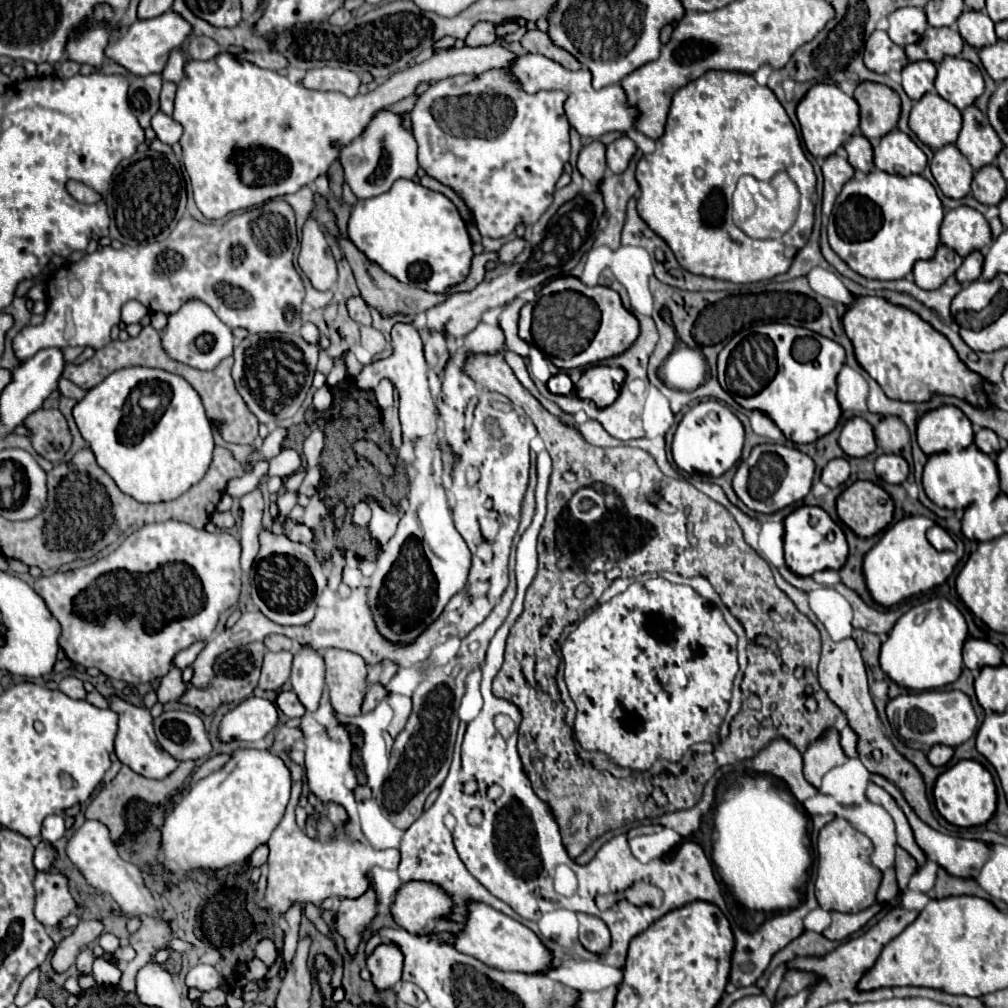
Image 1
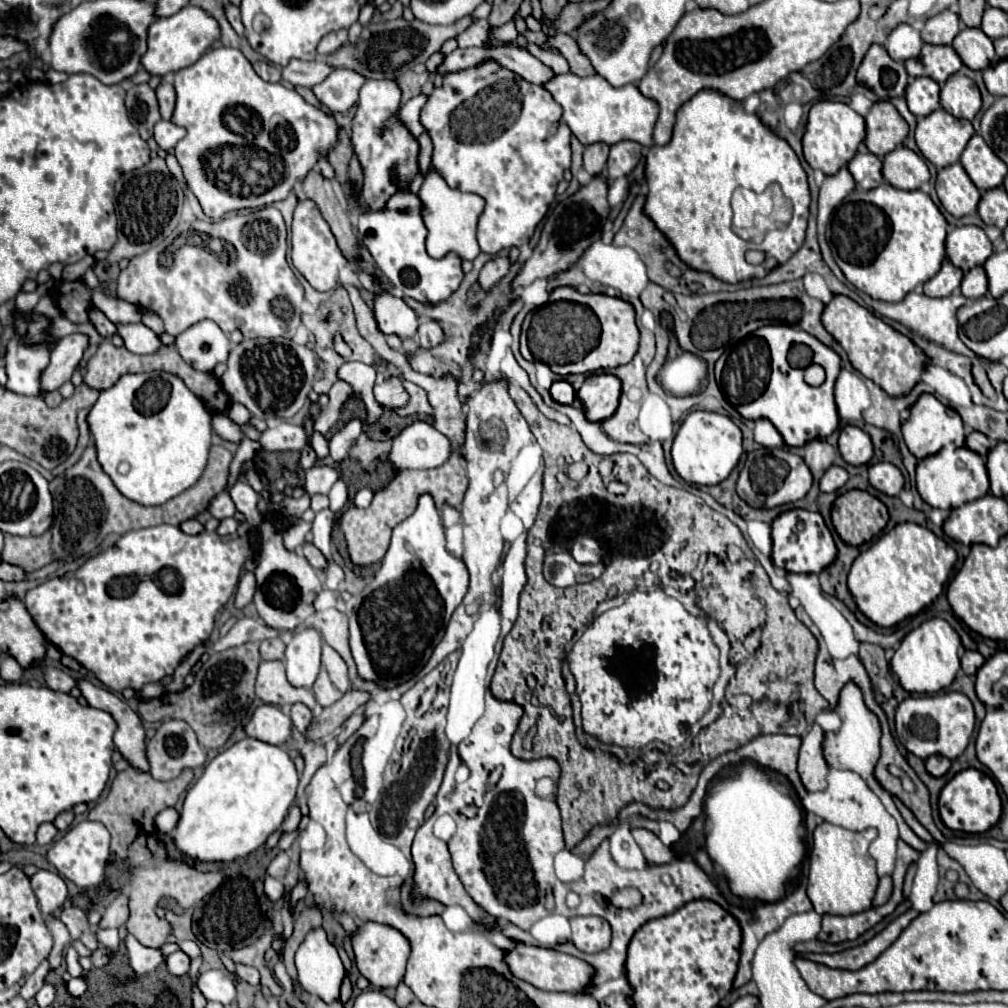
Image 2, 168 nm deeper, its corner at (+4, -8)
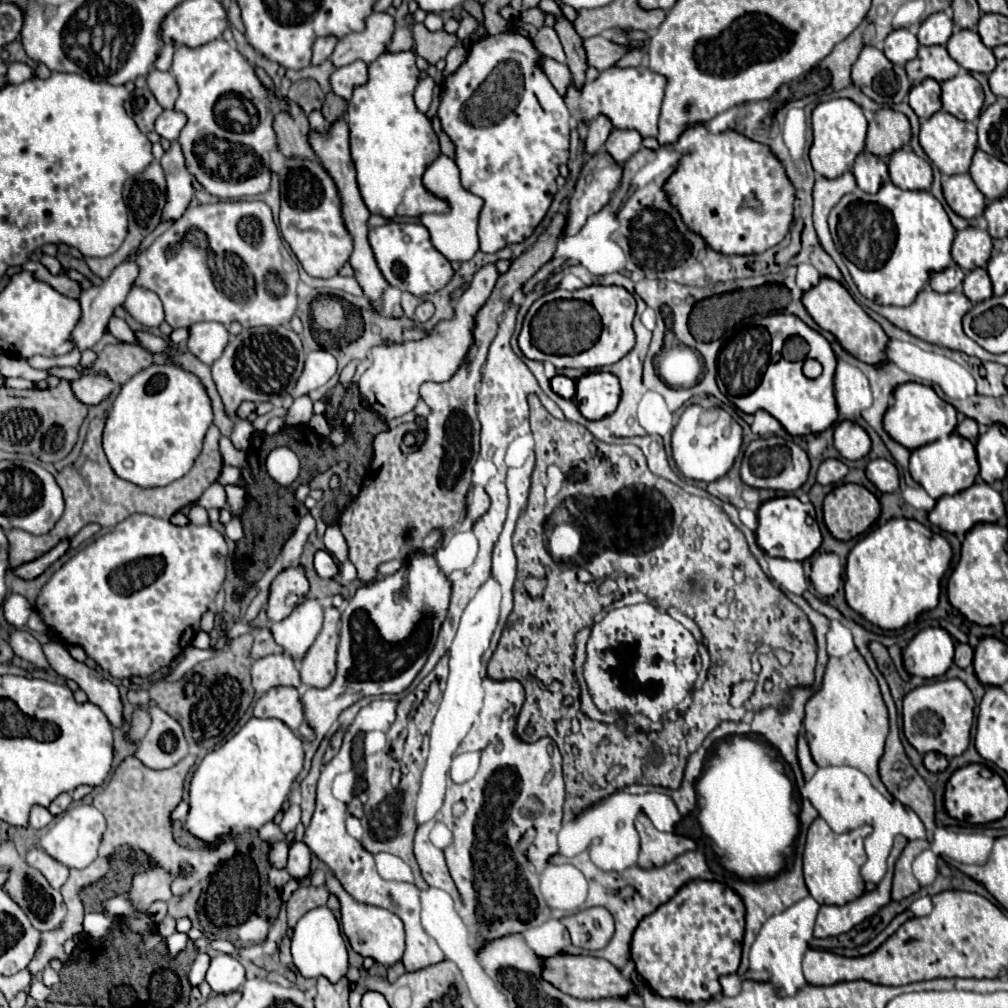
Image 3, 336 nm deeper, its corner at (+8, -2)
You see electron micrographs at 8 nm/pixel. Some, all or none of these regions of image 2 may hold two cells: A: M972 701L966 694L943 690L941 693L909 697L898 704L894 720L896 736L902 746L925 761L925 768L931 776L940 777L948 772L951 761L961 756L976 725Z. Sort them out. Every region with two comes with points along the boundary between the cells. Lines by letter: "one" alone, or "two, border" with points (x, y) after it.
A: two, border (925, 761), (932, 754), (944, 755), (950, 761)

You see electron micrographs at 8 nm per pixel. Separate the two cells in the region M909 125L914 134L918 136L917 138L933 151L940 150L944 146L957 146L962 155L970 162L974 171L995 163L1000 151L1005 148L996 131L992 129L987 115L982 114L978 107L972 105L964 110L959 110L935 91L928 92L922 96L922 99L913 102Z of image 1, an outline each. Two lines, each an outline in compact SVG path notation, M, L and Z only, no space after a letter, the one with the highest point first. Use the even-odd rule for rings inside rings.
M935 92L913 102L909 125L914 134L933 151L955 145L963 126L962 111Z
M975 105L961 110L963 126L960 135L956 139L955 146L970 162L972 169L978 171L995 163L1003 150L1002 144L996 131Z

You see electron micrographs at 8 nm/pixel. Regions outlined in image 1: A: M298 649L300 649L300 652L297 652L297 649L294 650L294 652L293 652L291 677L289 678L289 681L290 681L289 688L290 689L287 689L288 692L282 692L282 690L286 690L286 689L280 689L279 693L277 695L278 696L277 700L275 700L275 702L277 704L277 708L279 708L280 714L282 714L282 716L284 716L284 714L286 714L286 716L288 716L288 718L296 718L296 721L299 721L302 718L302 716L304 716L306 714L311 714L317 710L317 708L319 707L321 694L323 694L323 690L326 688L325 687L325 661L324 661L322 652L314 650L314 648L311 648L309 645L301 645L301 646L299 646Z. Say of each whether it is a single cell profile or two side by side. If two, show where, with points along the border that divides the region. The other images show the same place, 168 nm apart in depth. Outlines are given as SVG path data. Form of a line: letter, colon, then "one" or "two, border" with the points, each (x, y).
A: two, border (289, 689), (299, 699), (308, 713)

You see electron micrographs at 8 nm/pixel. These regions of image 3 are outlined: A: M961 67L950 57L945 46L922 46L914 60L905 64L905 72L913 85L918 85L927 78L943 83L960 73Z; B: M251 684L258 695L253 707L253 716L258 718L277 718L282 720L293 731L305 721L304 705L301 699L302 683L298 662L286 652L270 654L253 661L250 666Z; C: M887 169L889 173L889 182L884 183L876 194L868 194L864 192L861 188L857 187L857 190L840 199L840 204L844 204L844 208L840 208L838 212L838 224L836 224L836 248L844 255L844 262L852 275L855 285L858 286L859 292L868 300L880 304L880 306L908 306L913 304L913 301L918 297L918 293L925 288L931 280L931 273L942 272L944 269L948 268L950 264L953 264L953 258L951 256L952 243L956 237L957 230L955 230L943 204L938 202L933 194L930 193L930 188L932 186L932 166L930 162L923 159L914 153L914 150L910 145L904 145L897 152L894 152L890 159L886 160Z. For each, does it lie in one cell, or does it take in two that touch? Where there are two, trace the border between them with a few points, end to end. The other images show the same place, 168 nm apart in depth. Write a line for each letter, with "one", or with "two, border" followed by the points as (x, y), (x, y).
A: one
B: two, border (300, 688), (292, 685), (280, 685), (270, 687), (258, 695)
C: two, border (890, 181), (903, 189), (929, 191)

